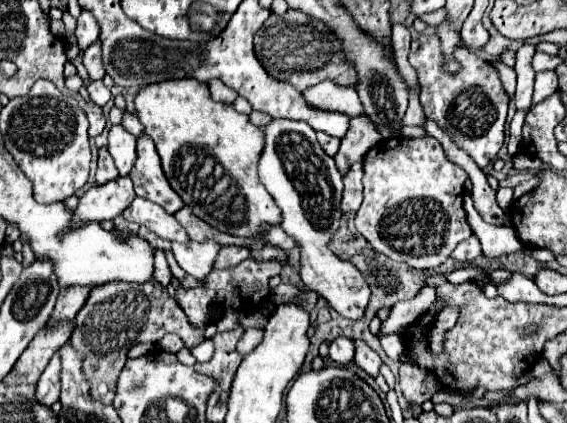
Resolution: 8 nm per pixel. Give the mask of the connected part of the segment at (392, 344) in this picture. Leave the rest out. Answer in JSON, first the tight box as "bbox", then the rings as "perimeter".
{"bbox":[379,334,405,362],"perimeter":[[[381,334],[379,340],[381,340],[381,346],[387,352],[387,356],[397,362],[401,356],[401,350],[405,350],[405,346],[401,346],[401,336],[399,334],[389,334],[389,336]]]}

